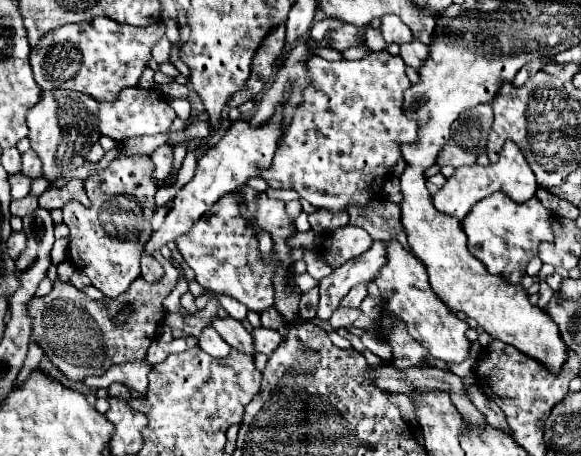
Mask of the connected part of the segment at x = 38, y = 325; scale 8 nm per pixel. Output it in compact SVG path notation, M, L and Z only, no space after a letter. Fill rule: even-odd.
M157 251L154 257L163 268L167 268L167 275L163 275L163 279L155 285L139 277L117 299L93 301L83 291L75 289L73 283L61 279L53 283L47 295L31 297L25 305L27 315L33 323L31 343L41 345L51 363L71 381L83 381L89 375L101 375L111 365L145 359L147 349L151 341L157 337L155 333L165 317L163 299L173 291L173 287L179 281L179 271L161 255L160 251ZM125 303L131 303L135 311L123 327L117 327L113 325L113 317L123 309Z

